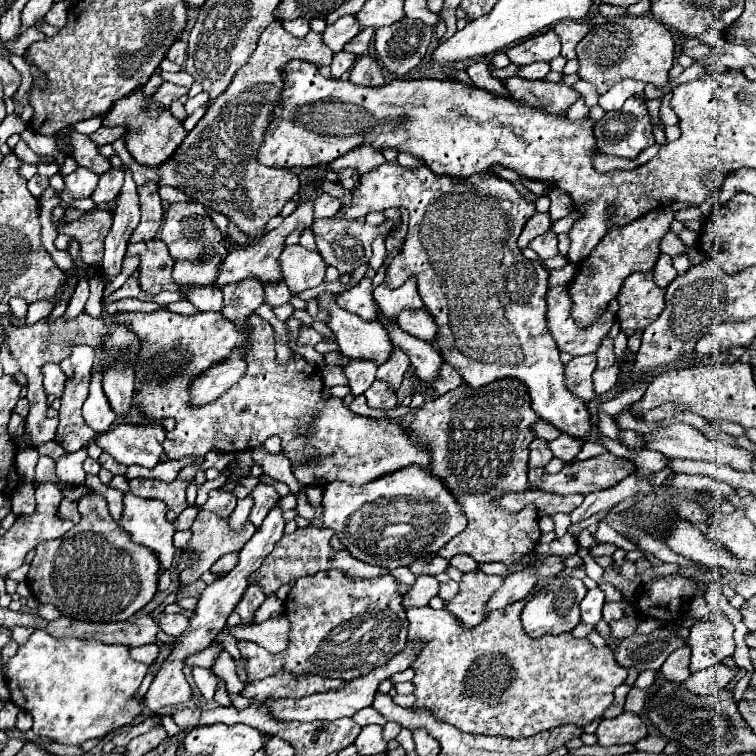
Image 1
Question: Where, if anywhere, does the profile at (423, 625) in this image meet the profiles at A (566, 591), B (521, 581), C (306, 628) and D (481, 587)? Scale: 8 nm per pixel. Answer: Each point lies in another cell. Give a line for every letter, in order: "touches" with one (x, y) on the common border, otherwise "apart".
A: touches (534, 636)
B: touches (507, 605)
C: touches (408, 624)
D: touches (461, 623)

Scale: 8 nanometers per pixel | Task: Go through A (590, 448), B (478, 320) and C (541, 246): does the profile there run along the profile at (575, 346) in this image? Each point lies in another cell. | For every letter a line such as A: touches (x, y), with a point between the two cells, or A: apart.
A: apart
B: touches (547, 323)
C: apart

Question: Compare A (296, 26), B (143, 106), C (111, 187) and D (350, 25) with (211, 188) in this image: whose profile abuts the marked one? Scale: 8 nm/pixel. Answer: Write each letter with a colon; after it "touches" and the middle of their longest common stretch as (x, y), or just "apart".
A: touches (291, 33)
B: touches (173, 155)
C: apart
D: touches (325, 44)

